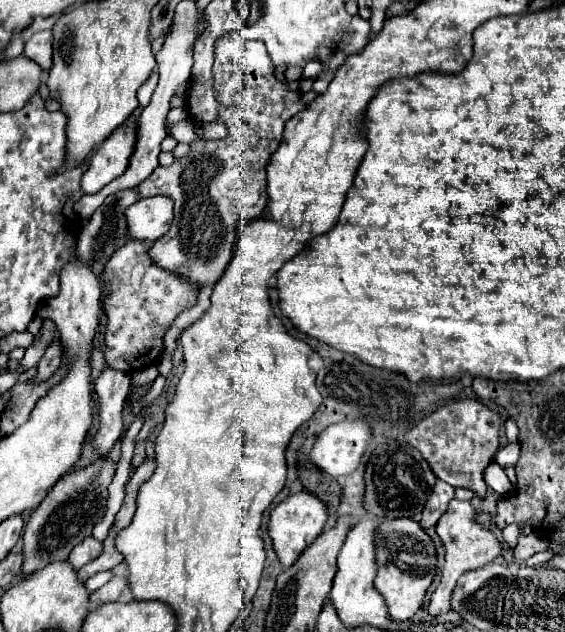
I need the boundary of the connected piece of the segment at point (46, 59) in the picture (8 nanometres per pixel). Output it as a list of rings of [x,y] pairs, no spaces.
[[[42,30],[32,34],[24,46],[24,56],[34,60],[44,72],[52,66],[52,30]]]

